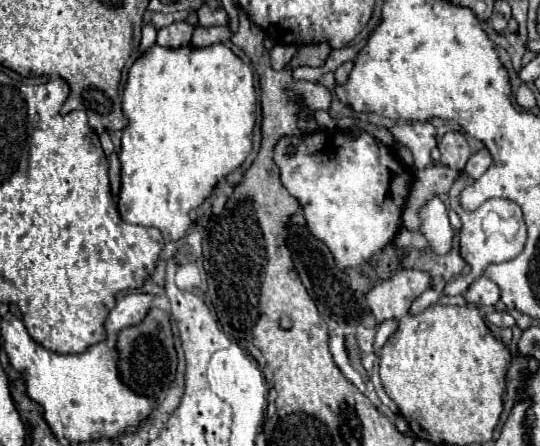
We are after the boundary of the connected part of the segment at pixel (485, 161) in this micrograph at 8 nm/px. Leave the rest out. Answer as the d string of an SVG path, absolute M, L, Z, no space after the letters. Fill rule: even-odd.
M484 147L484 149L480 149L478 153L474 153L474 155L468 159L468 163L466 163L464 169L488 169L490 163L492 163L492 155L490 155L488 149Z

